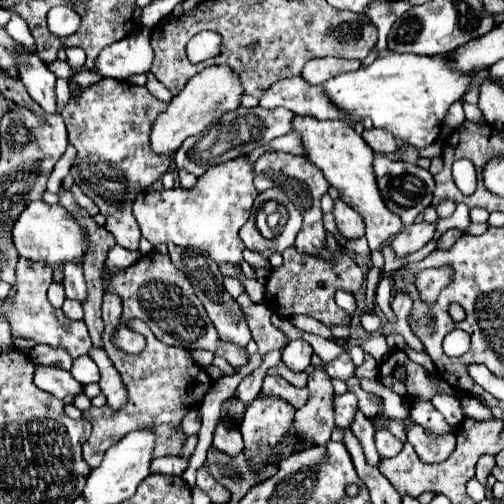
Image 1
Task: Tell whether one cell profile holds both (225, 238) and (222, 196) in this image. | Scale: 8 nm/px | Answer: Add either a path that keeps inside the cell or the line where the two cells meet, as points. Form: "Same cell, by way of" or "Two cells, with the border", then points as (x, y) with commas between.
Same cell, by way of (220, 217)

